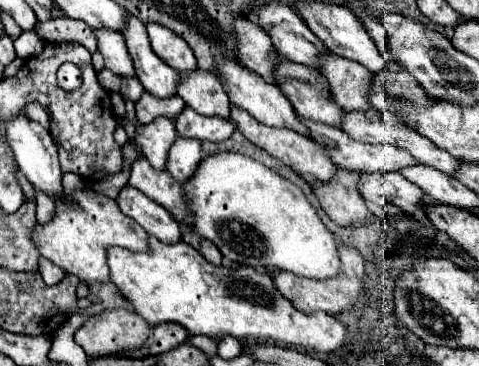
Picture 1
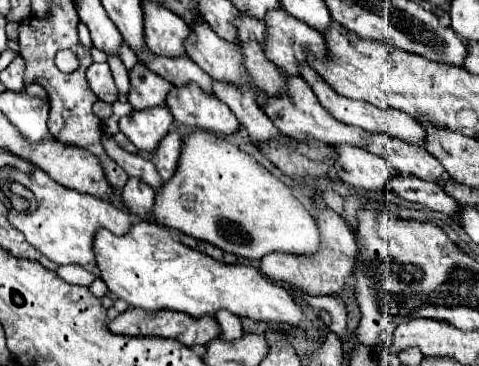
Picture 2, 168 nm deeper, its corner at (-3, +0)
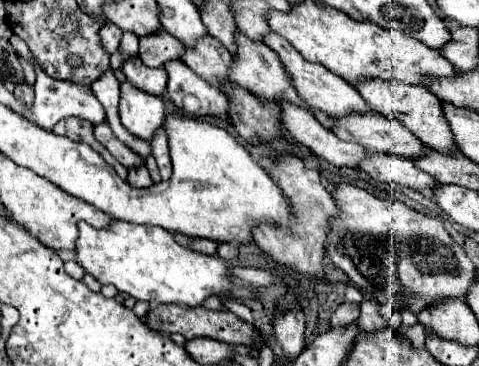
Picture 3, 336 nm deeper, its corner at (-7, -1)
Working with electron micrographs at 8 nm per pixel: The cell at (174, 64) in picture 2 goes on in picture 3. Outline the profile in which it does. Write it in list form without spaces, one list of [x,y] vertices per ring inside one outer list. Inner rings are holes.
[[[164,29],[140,39],[138,55],[142,63],[148,67],[162,67],[166,61],[180,59],[182,53],[184,53],[184,45],[176,37],[168,35],[168,31]]]

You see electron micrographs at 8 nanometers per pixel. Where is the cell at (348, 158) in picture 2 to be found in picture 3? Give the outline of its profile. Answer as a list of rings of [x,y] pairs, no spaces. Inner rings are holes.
[[[280,101],[280,109],[280,121],[288,133],[314,155],[324,157],[336,167],[358,167],[360,159],[364,159],[364,147],[338,139],[330,129],[322,127],[308,109],[288,101]]]

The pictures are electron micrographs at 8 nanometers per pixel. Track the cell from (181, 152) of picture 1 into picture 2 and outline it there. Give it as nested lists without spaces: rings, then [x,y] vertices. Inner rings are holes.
[[[172,130],[172,134],[168,134],[168,138],[164,138],[164,142],[160,142],[160,150],[156,150],[156,154],[154,154],[156,168],[160,170],[160,176],[164,182],[168,182],[174,176],[174,172],[178,168],[180,152],[182,152],[182,136]]]

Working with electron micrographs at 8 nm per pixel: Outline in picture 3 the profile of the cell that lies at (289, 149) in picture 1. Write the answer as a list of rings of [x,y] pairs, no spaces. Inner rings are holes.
[[[204,35],[196,41],[194,47],[186,47],[182,61],[188,63],[192,71],[210,81],[214,87],[222,89],[222,81],[228,79],[228,67],[232,65],[232,55],[228,49],[212,39],[212,35]]]

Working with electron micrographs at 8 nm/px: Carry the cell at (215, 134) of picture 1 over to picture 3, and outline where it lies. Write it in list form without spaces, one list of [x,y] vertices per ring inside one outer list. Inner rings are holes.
[[[174,59],[172,63],[164,63],[164,69],[168,73],[168,95],[178,109],[180,105],[176,101],[184,99],[182,109],[189,116],[226,117],[226,95],[222,95],[222,91],[216,91],[216,87],[208,85],[206,79],[194,75],[194,71],[186,63]]]

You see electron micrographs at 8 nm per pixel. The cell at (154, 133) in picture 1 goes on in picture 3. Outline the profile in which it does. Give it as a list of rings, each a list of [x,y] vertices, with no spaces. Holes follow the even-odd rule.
[[[128,81],[122,83],[120,93],[122,93],[120,105],[118,105],[120,123],[132,135],[150,141],[154,131],[160,129],[166,119],[162,99],[132,87],[132,83],[128,83]]]

